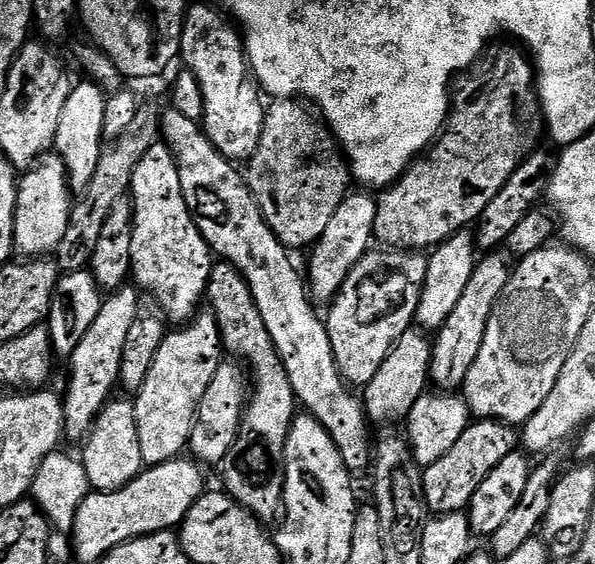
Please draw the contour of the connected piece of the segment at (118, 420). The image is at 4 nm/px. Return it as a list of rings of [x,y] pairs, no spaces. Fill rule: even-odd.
[[[127,397],[124,398],[109,400],[105,404],[83,443],[85,446],[82,461],[86,468],[88,485],[96,492],[121,490],[126,484],[133,482],[140,475],[141,470],[145,469],[142,447],[138,444],[136,408]]]

